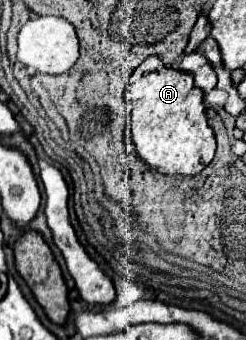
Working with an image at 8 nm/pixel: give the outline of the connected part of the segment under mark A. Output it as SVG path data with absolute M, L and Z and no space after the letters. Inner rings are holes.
M149 57L131 75L125 99L131 111L127 145L153 171L163 175L197 175L213 161L215 135L207 123L203 95L195 91L189 75L165 67L157 57Z

